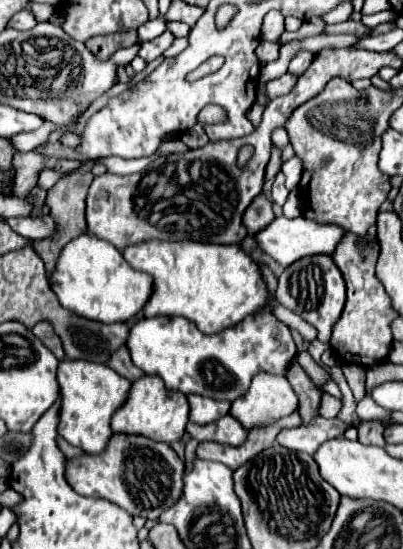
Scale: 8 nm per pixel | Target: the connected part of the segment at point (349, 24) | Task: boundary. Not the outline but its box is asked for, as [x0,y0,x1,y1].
[325,20,369,34]

